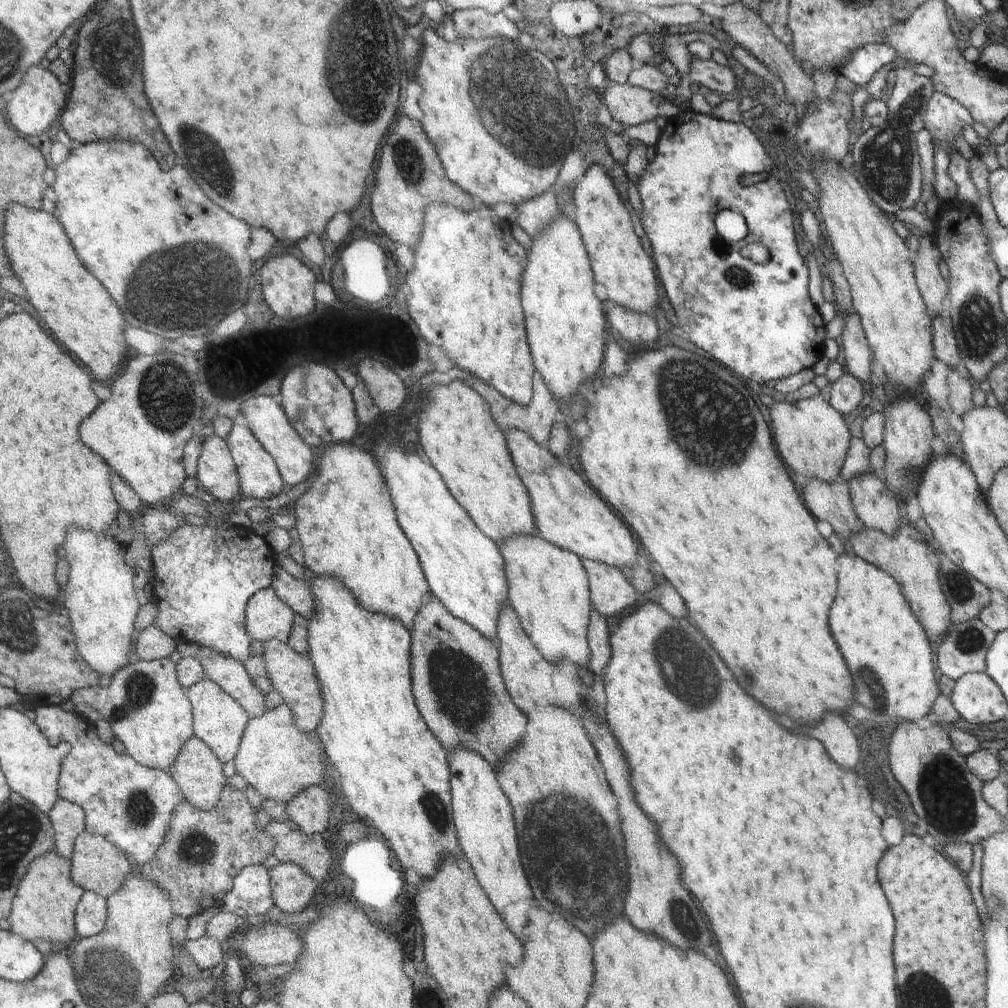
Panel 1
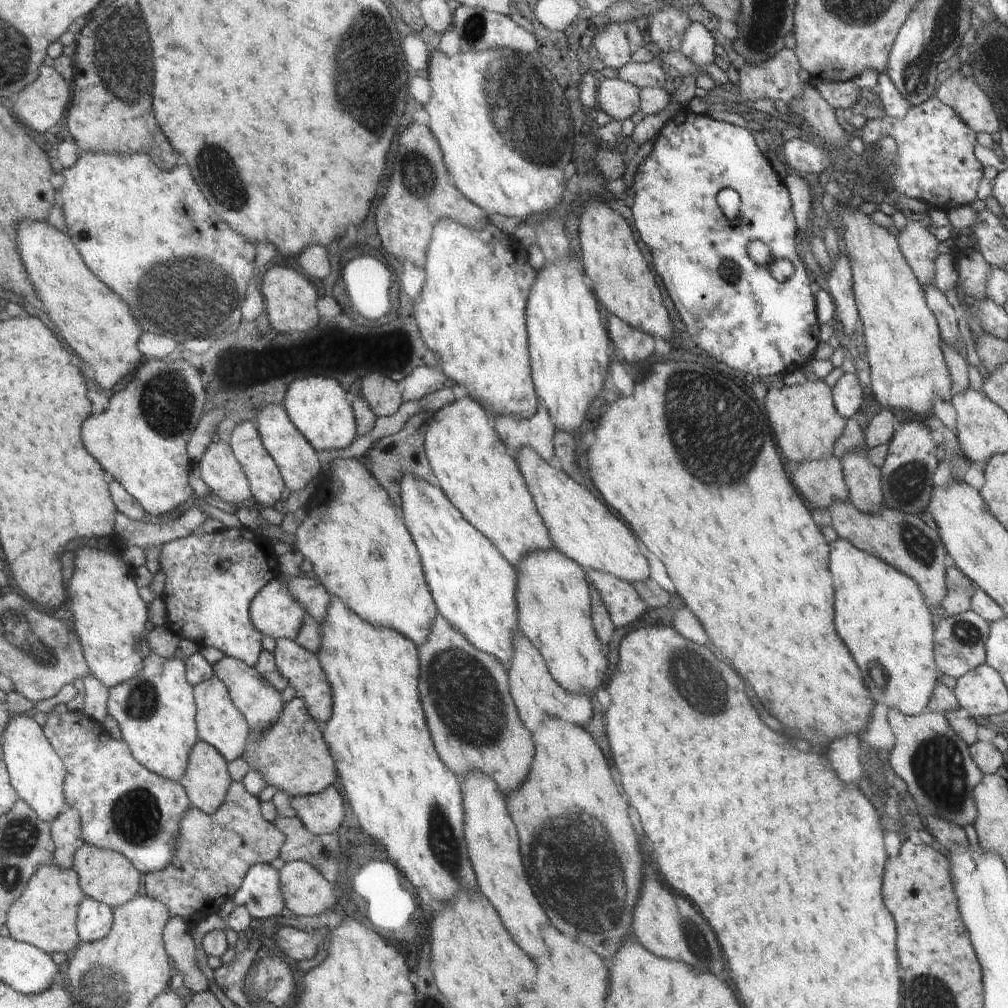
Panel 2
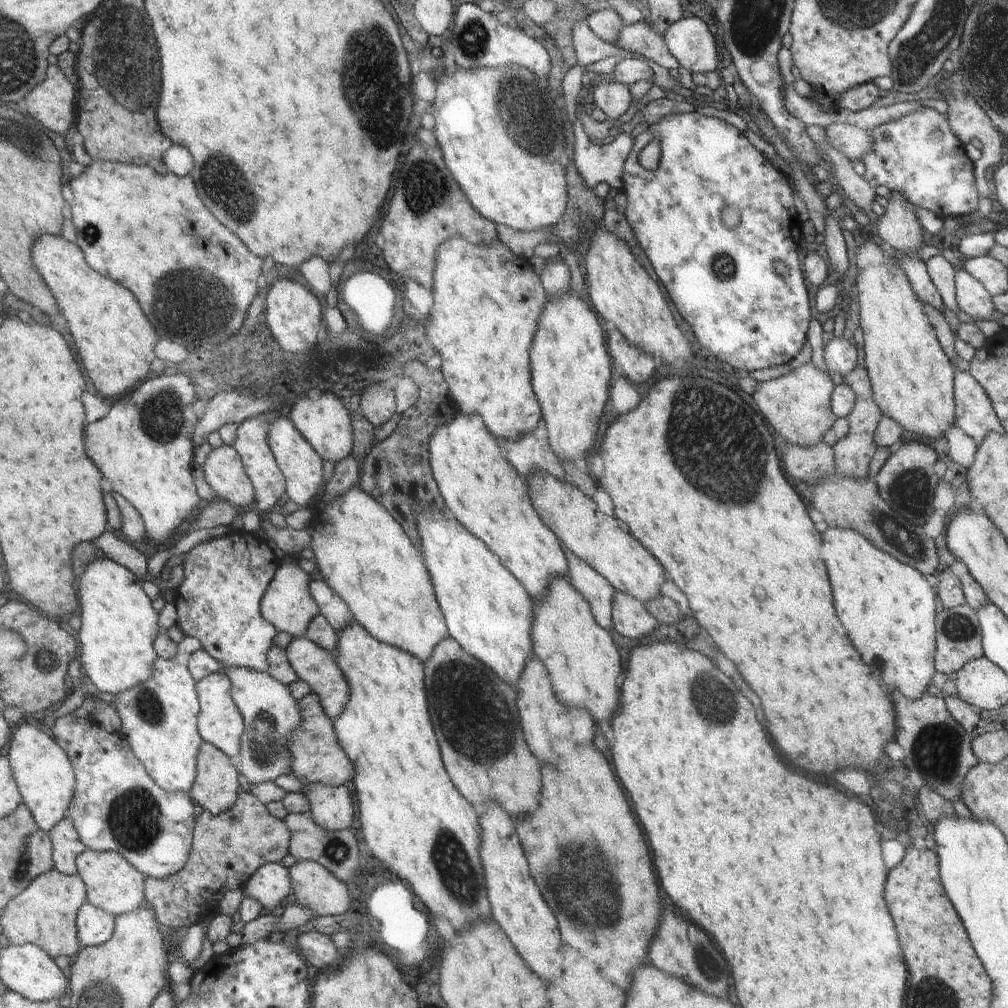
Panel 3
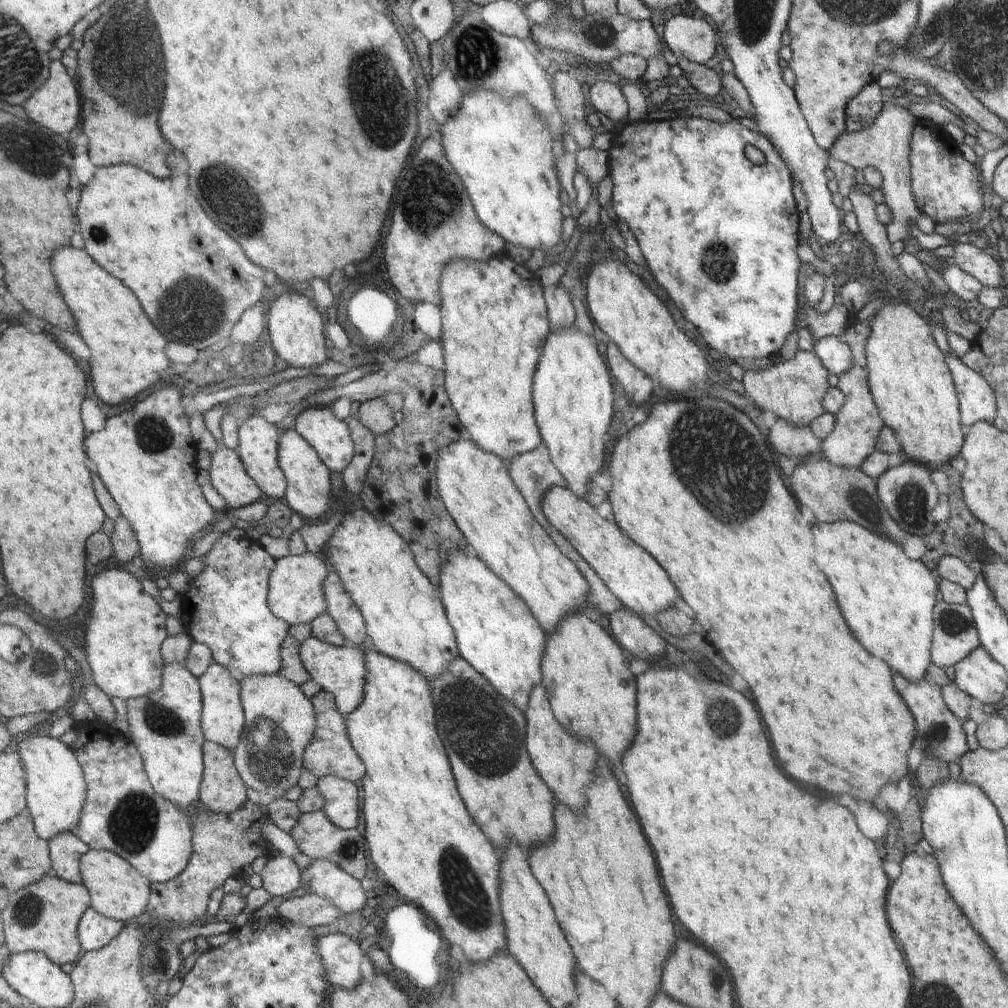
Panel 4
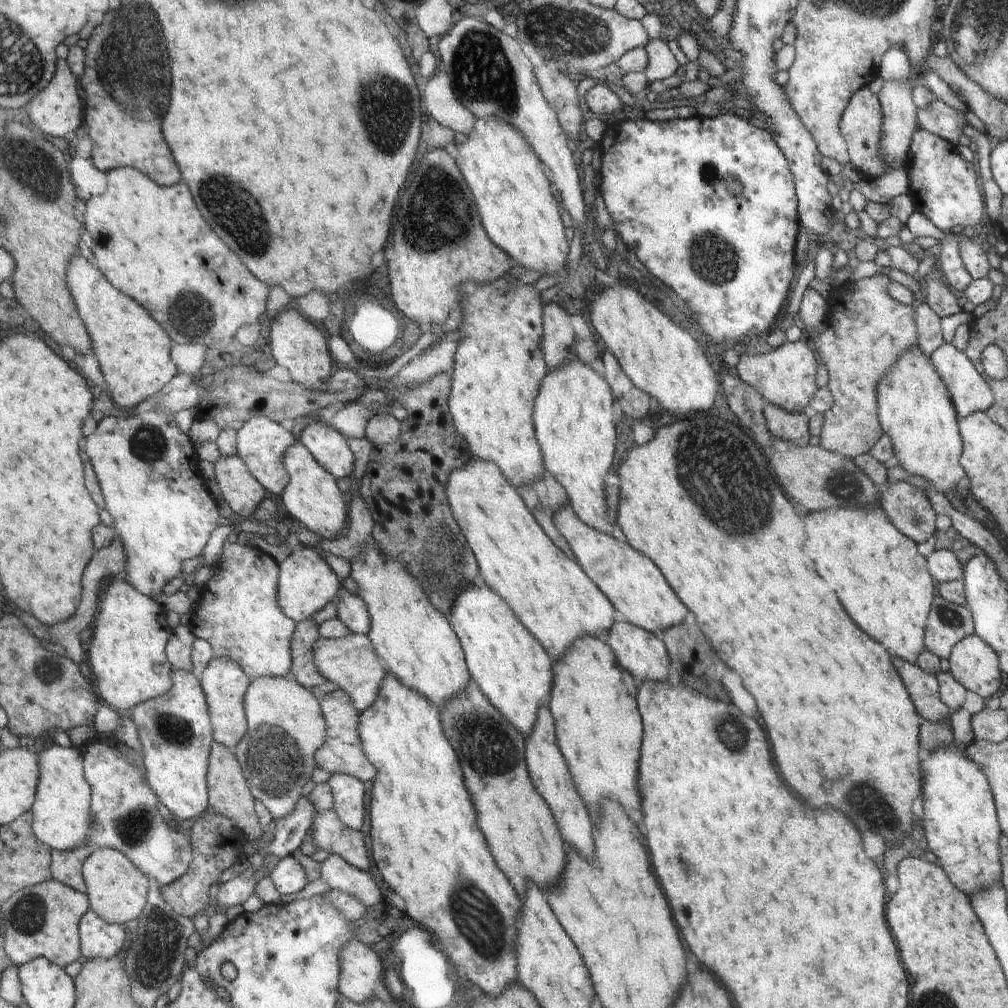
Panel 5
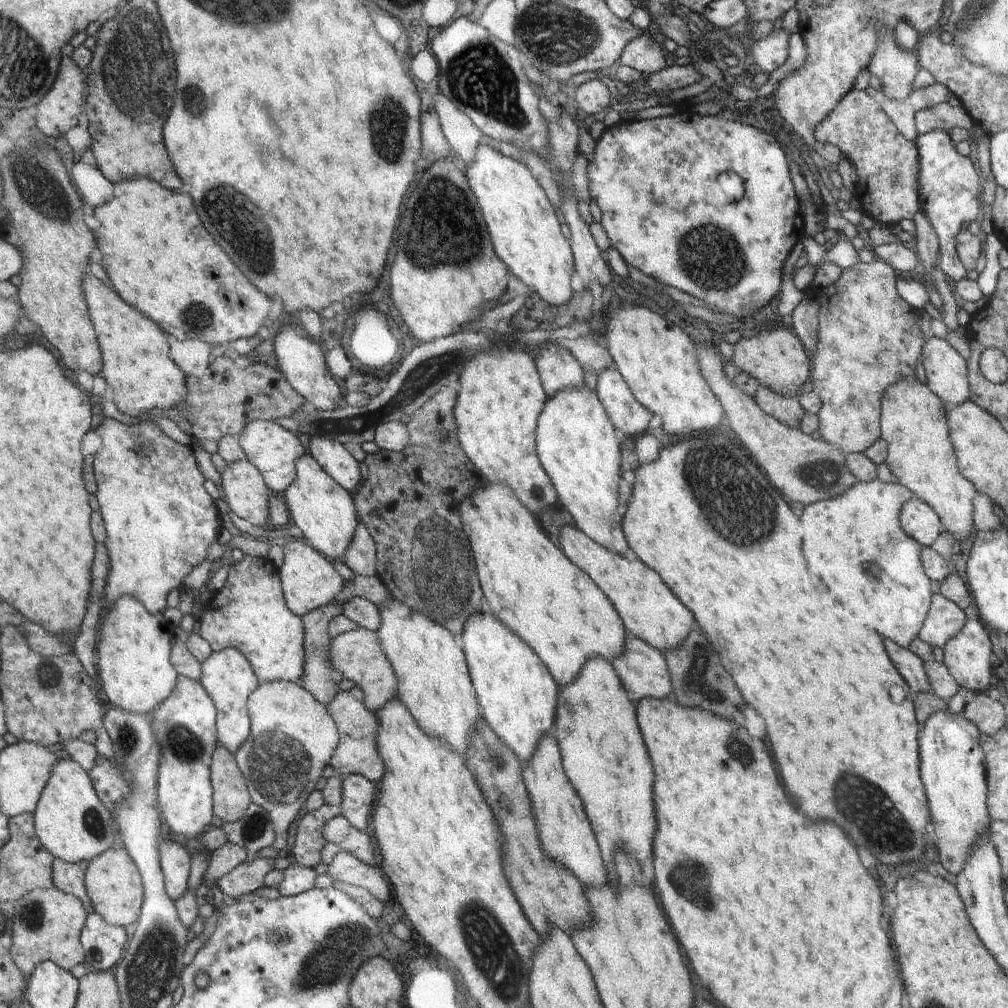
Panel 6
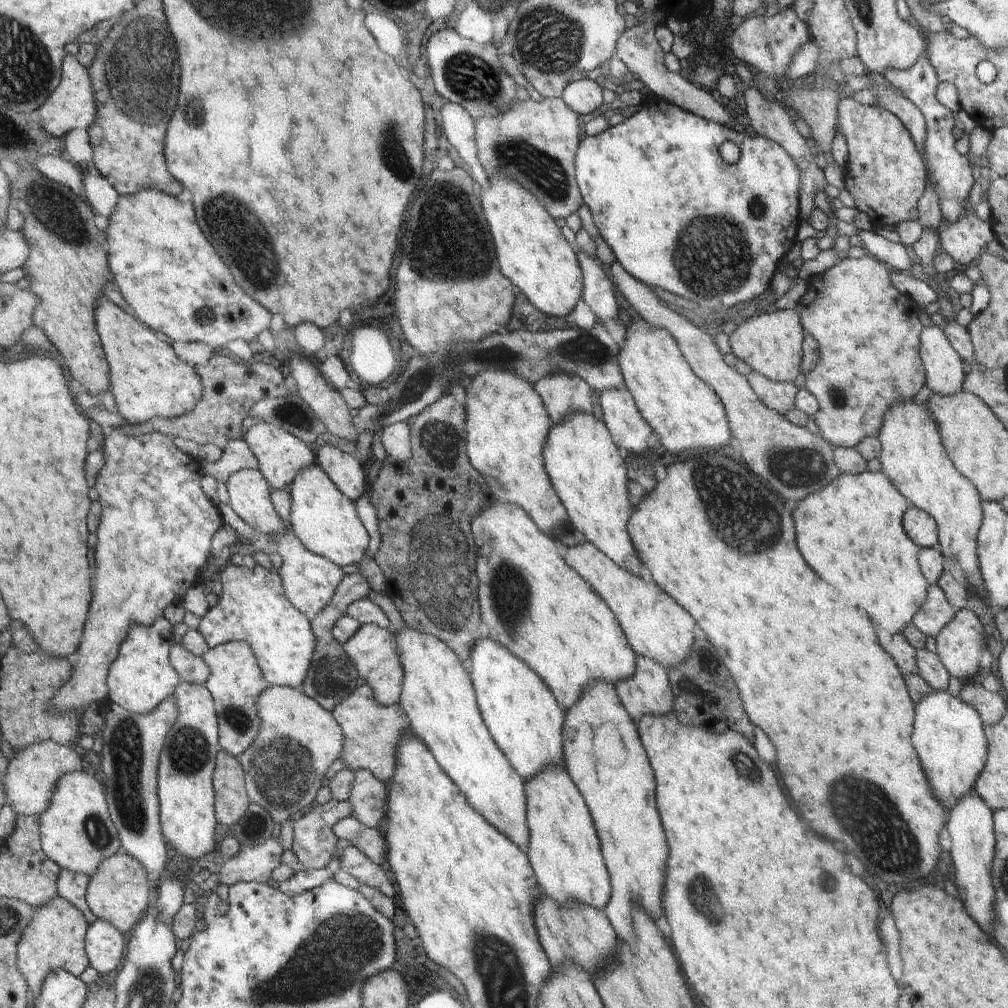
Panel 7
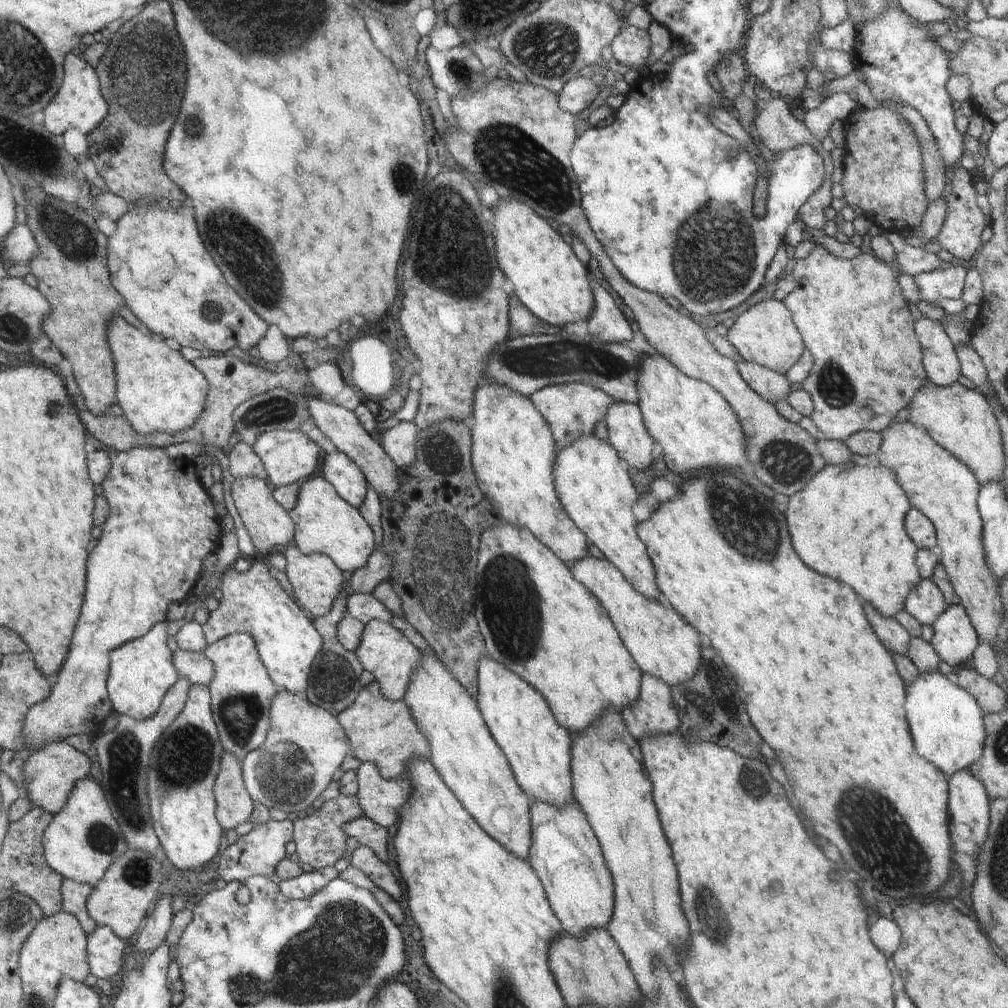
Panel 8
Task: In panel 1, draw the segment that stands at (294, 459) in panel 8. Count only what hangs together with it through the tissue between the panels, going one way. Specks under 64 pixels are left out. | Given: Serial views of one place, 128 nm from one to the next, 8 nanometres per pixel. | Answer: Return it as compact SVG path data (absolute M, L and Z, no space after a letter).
M235 424L228 440L237 460L240 498L274 498L282 488L282 477L276 461L266 452L253 429Z

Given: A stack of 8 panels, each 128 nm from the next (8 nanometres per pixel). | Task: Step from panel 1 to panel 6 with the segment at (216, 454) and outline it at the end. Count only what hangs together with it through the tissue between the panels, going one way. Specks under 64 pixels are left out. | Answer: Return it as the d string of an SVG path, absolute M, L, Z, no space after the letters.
M247 460L229 464L222 472L222 493L231 510L254 526L268 524L268 488L261 472Z

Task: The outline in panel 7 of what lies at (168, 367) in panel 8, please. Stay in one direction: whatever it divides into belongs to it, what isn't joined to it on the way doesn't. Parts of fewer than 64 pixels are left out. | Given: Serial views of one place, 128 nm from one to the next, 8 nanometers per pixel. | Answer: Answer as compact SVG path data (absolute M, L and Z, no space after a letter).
M104 294L97 302L98 329L109 362L119 412L132 425L152 422L157 417L174 419L193 412L205 396L205 382L196 366L178 355L172 342L164 342L148 325L124 312Z

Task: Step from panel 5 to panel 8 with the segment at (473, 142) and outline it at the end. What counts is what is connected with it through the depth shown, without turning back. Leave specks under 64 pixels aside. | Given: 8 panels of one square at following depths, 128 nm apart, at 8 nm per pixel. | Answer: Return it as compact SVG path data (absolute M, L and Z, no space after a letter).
M500 200L494 212L494 236L498 236L502 272L514 285L519 302L536 319L560 328L570 322L588 320L595 310L595 298L586 268L546 219L522 202Z

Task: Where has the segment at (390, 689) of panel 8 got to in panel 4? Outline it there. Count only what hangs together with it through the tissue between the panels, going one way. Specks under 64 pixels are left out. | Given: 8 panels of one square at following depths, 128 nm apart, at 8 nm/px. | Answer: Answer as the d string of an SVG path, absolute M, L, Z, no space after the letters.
M311 636L305 640L302 647L302 658L307 671L310 672L314 681L316 681L323 690L335 694L335 700L339 711L344 716L349 716L356 711L366 696L365 685L368 682L367 662L365 661L365 652L362 646L343 645L335 646L322 640L317 640Z

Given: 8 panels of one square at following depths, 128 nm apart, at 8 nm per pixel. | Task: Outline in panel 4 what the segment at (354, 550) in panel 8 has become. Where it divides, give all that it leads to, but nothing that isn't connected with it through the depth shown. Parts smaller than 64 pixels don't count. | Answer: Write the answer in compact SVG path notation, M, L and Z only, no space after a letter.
M288 428L278 438L278 464L286 476L286 500L284 501L293 512L300 514L304 520L323 521L326 510L332 504L332 480L330 469L318 456L317 450L296 430Z

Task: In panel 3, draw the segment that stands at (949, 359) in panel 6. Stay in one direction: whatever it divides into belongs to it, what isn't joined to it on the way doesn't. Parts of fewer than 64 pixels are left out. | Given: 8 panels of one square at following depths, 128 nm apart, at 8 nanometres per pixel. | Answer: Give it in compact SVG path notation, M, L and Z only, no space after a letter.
M956 369L954 400L957 405L954 424L974 439L977 446L988 432L1006 434L985 388L974 376L960 369Z

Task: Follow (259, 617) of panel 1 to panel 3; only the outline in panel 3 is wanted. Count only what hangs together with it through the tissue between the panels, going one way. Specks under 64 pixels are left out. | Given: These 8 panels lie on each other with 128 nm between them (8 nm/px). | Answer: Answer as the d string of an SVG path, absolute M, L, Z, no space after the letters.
M285 559L282 566L277 568L265 596L262 596L262 618L277 628L277 632L286 632L296 638L304 637L308 634L310 620L320 613L318 604L314 602L313 596L310 596L311 582L309 574L298 565L297 559L296 563L293 563L293 559Z

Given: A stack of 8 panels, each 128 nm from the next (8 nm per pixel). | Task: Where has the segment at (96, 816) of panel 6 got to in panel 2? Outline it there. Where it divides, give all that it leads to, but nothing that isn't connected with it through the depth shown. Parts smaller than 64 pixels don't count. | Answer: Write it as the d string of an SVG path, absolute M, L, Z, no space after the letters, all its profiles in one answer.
M32 713L14 715L3 741L4 760L9 764L14 786L22 799L26 800L42 820L53 823L69 808L66 798L66 780L69 768L62 755L54 748L45 727L32 717Z

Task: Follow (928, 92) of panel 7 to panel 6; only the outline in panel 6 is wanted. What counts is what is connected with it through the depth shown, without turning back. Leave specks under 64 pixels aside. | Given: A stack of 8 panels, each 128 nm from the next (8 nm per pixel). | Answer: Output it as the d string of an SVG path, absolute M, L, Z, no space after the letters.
M936 129L927 134L920 135L914 142L919 150L919 194L922 198L921 211L930 220L939 241L939 259L937 268L952 280L960 281L962 278L971 277L965 270L960 258L957 256L957 236L962 226L968 220L978 218L978 202L980 202L980 178L974 170L971 158L961 156L956 152L949 134Z

